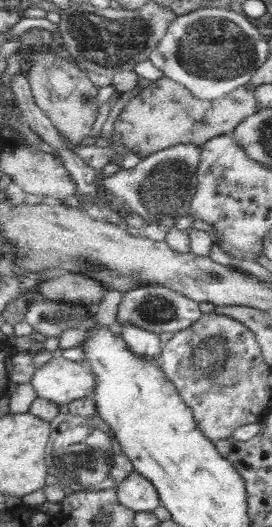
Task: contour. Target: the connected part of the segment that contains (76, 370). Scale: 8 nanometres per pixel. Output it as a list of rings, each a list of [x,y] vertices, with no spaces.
[[[51,357],[35,371],[32,385],[37,394],[55,404],[69,404],[75,399],[95,394],[97,378],[89,365],[64,357]]]

